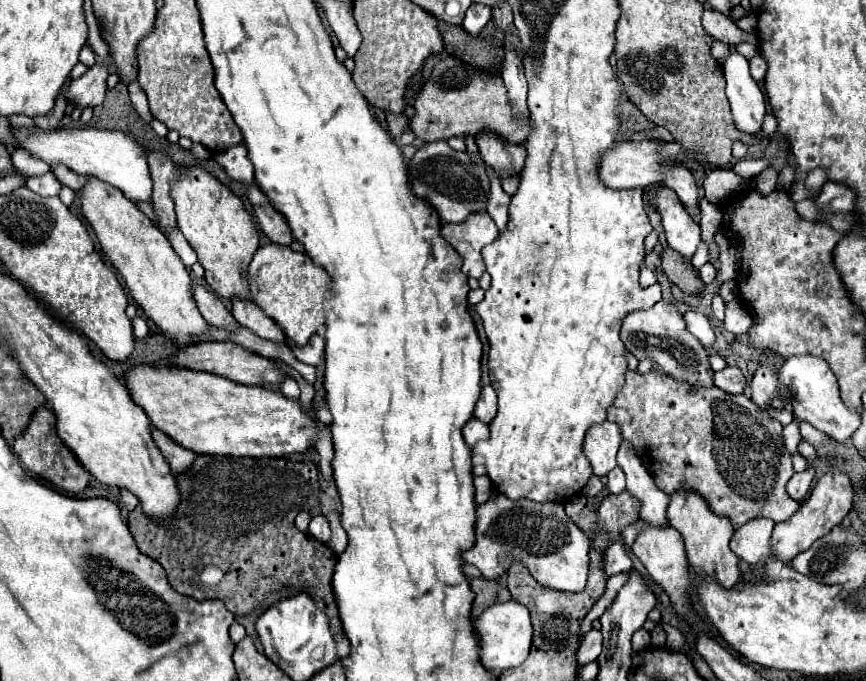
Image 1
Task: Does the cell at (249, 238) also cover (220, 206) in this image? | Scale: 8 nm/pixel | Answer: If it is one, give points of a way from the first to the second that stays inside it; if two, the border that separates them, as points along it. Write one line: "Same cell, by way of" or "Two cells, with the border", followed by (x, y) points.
Same cell, by way of (234, 223)

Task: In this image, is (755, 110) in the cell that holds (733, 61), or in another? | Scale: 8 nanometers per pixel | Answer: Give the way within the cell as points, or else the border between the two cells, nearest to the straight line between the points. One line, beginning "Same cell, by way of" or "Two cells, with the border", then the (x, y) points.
Same cell, by way of (746, 86)

